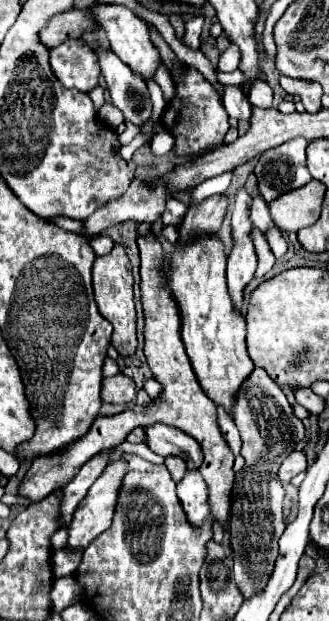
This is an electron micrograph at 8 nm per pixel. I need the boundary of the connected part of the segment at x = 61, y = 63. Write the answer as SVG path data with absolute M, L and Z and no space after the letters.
M67 40L49 50L49 64L65 88L91 92L99 84L101 68L97 54L85 40Z

